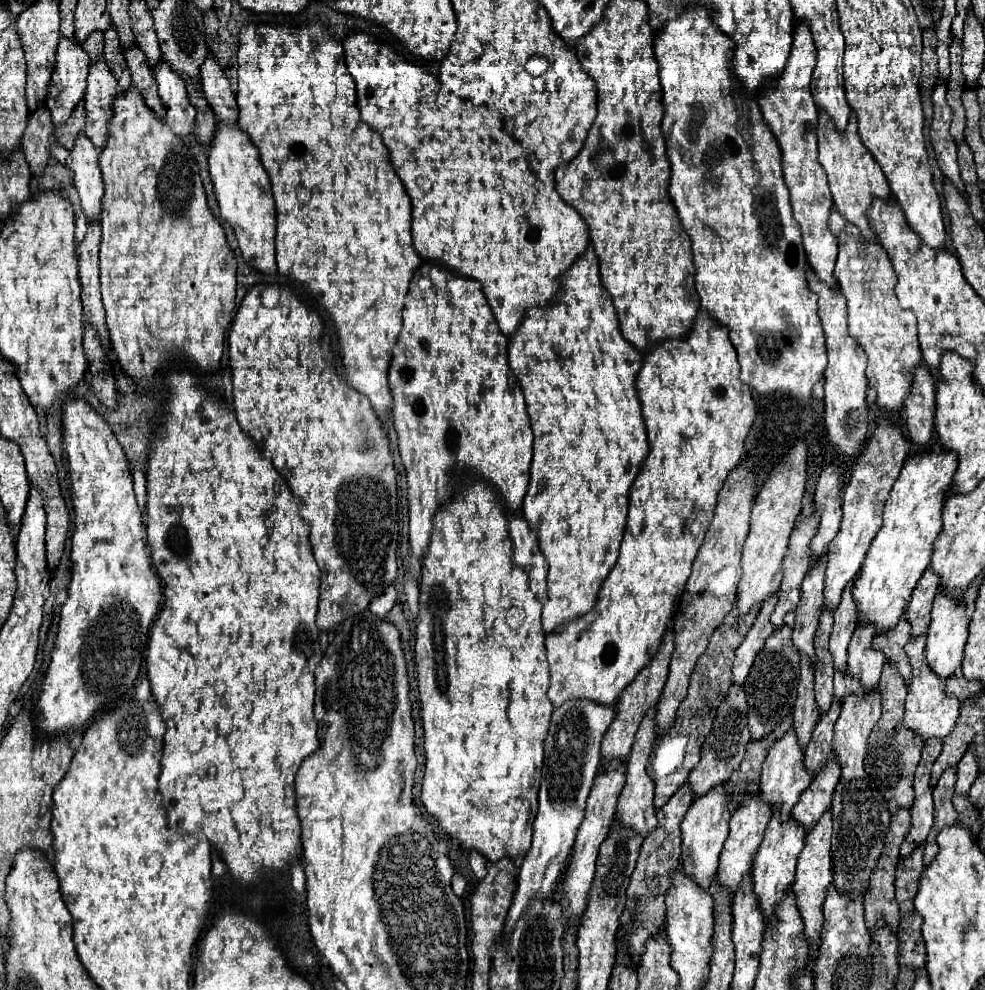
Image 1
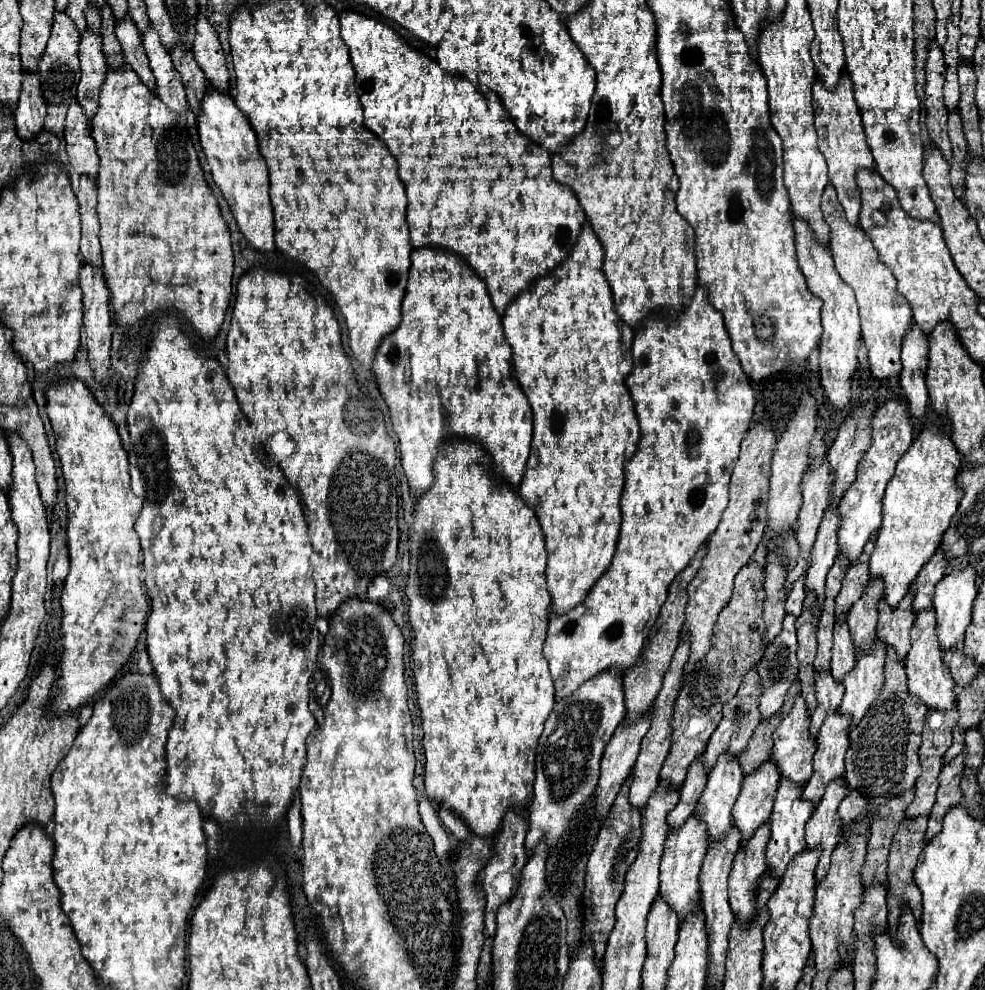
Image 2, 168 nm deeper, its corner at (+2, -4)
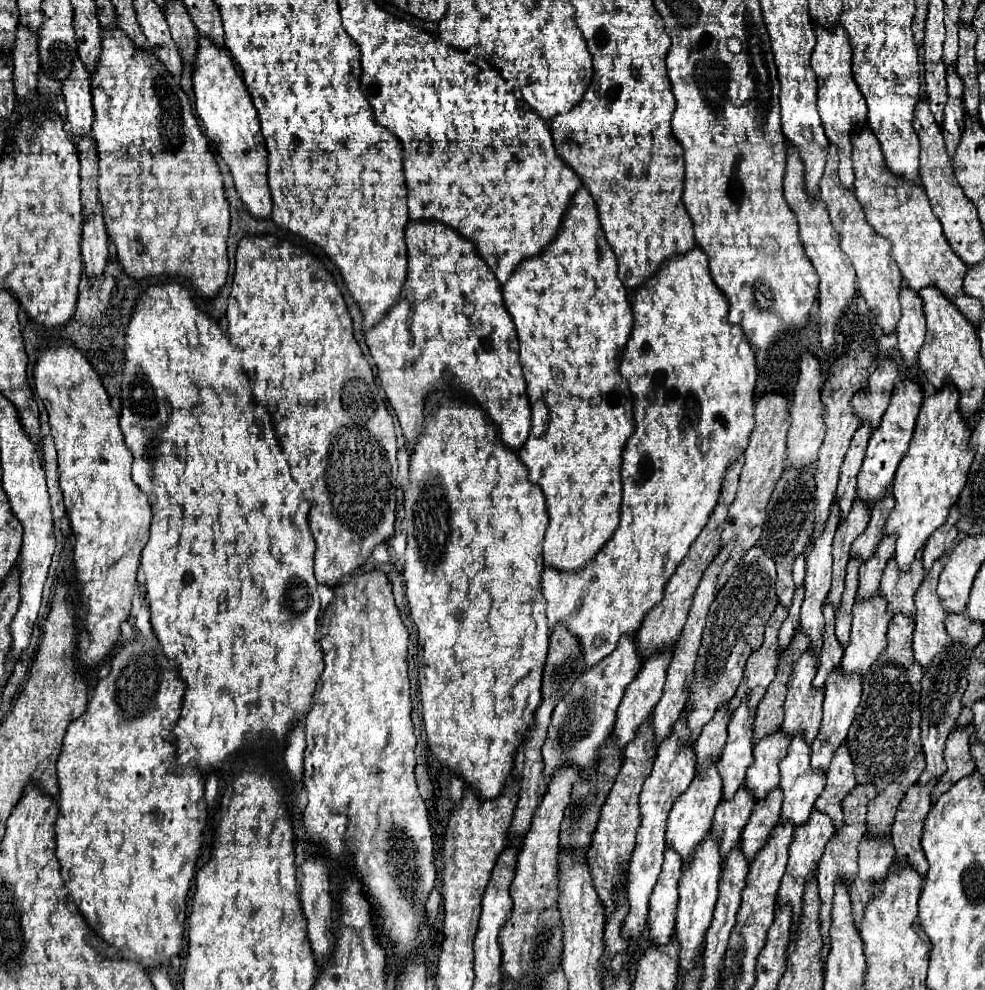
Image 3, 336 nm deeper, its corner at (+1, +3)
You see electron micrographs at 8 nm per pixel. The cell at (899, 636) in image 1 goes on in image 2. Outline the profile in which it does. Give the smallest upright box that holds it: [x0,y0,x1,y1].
[878,590,914,662]

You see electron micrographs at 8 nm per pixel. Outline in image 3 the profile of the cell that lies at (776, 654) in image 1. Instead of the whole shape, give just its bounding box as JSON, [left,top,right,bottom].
[779,587,803,651]

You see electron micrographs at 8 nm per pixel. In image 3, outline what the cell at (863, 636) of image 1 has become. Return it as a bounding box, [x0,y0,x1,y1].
[857,537,895,599]

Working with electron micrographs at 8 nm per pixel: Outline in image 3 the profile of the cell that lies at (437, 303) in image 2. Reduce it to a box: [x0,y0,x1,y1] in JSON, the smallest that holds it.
[365,221,531,451]

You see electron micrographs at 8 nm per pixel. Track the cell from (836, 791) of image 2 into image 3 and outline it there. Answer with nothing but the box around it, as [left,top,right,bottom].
[815,743,857,829]

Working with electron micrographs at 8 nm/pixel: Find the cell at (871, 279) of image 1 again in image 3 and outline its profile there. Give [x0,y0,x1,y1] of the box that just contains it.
[819,145,903,333]

